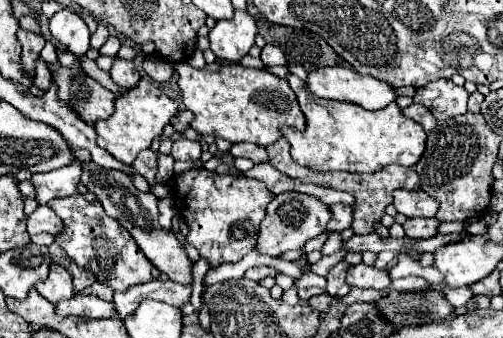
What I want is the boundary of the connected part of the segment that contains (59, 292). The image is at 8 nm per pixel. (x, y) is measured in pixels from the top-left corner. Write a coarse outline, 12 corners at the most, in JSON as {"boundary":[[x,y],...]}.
{"boundary":[[51,262],[49,278],[35,290],[49,302],[75,294],[71,274]]}

